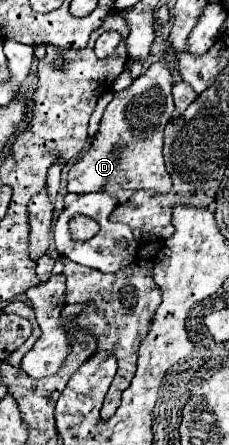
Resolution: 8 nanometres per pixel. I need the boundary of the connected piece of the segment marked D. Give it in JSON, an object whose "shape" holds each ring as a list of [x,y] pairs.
{"shape":[[[170,52],[162,56],[162,60],[154,62],[146,74],[138,76],[132,86],[114,94],[114,100],[104,110],[100,120],[100,128],[94,136],[94,142],[88,152],[82,154],[68,170],[68,190],[87,194],[106,192],[114,195],[120,186],[144,186],[144,190],[168,192],[172,188],[170,174],[164,166],[162,146],[164,146],[164,126],[172,118],[174,102],[172,102],[172,64],[174,58]]]}

